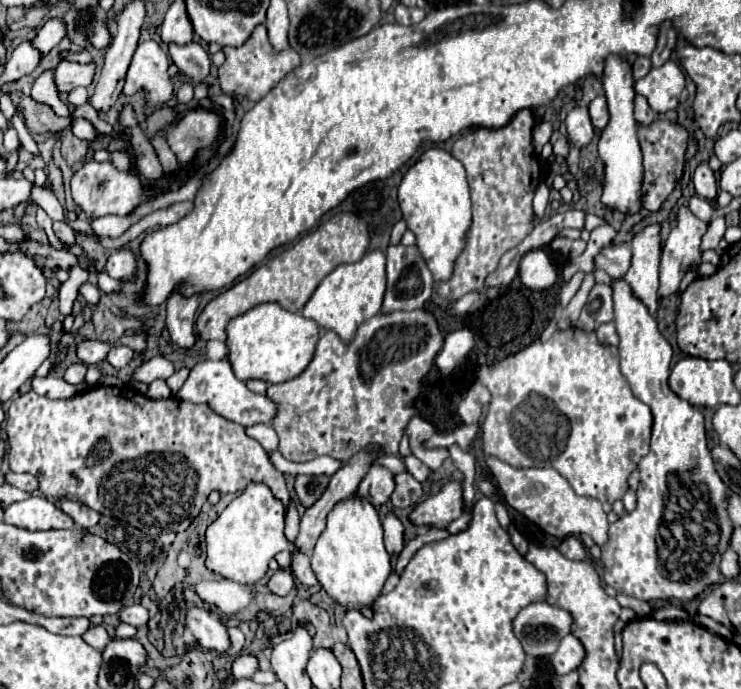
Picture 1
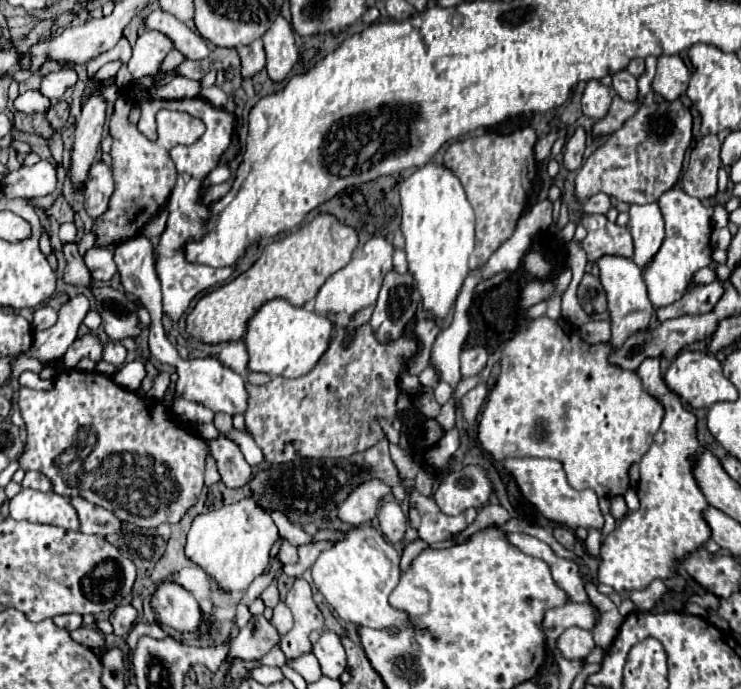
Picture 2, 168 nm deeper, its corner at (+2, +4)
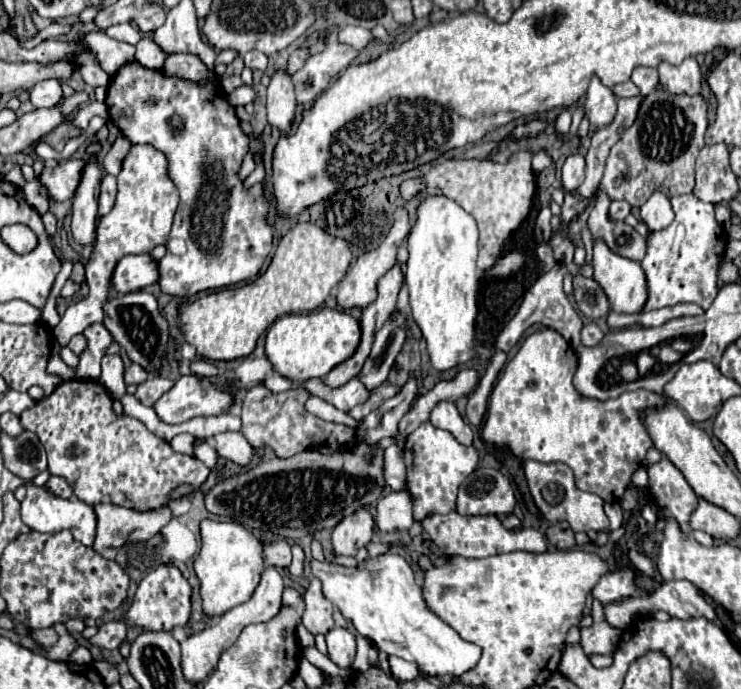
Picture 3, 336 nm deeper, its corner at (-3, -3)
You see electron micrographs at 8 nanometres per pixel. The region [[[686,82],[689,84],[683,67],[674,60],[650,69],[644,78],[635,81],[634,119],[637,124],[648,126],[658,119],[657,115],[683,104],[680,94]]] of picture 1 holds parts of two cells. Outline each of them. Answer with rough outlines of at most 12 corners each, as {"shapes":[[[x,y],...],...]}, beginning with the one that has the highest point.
{"shapes":[[[674,60],[635,81],[659,114],[675,110],[686,88],[683,67]],[[634,95],[634,119],[648,126],[658,119],[647,98]]]}

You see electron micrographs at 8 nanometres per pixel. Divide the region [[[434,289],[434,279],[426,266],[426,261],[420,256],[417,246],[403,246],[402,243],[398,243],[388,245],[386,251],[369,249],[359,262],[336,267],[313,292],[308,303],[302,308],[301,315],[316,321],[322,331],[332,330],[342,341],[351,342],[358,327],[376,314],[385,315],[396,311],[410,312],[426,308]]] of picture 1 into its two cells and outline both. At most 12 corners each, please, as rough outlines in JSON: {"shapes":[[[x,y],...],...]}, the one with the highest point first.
{"shapes":[[[388,245],[380,313],[426,308],[435,283],[417,246]],[[385,251],[336,267],[301,315],[351,342],[380,313]]]}

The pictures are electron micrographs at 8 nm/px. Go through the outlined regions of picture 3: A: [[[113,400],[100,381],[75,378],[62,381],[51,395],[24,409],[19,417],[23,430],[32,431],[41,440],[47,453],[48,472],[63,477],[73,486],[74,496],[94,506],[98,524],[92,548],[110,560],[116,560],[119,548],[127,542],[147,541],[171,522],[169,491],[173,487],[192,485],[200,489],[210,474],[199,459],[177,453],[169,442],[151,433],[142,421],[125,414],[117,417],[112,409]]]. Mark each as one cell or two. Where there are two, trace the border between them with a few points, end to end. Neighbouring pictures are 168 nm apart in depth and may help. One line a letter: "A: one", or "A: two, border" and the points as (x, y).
A: two, border (168, 504), (148, 509), (111, 503), (93, 505)

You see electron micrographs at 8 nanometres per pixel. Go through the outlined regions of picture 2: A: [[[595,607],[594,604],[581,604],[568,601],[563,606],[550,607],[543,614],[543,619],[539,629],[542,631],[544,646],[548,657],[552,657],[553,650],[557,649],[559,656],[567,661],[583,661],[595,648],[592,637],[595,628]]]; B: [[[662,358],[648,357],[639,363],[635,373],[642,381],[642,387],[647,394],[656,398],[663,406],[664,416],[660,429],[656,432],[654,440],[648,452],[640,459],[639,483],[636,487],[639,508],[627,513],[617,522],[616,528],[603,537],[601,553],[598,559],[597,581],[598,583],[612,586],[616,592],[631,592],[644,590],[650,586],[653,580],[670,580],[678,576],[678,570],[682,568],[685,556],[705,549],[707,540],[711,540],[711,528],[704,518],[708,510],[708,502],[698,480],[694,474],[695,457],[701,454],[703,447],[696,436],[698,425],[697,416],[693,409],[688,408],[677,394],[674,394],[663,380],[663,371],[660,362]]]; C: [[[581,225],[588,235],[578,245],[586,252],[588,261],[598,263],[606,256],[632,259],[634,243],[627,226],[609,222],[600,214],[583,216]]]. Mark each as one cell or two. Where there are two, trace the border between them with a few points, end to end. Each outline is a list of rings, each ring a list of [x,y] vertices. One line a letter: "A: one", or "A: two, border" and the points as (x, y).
A: two, border (590, 630), (577, 626), (568, 627), (557, 638), (554, 645), (555, 648)
B: one
C: one

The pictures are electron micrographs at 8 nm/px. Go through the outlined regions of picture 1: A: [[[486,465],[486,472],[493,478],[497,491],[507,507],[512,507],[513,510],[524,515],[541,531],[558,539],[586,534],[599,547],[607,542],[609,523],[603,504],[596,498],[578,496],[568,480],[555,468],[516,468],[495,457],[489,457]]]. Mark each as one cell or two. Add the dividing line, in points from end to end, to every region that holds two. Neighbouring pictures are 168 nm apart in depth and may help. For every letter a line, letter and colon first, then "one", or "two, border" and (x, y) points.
A: one

